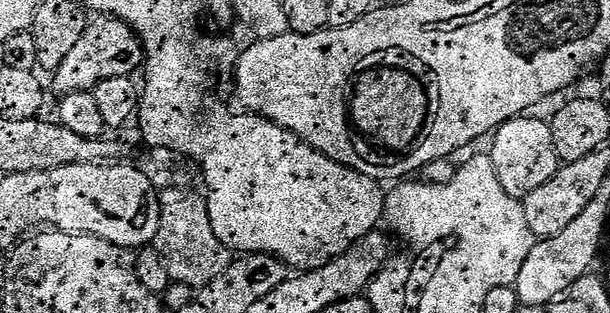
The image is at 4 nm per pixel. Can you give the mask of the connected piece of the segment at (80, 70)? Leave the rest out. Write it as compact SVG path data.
M101 16L93 20L86 27L86 35L78 39L78 43L56 69L52 85L60 95L71 93L91 93L98 87L102 79L115 77L132 77L143 66L145 59L144 46L139 37L133 33L124 21L117 21L115 17Z

